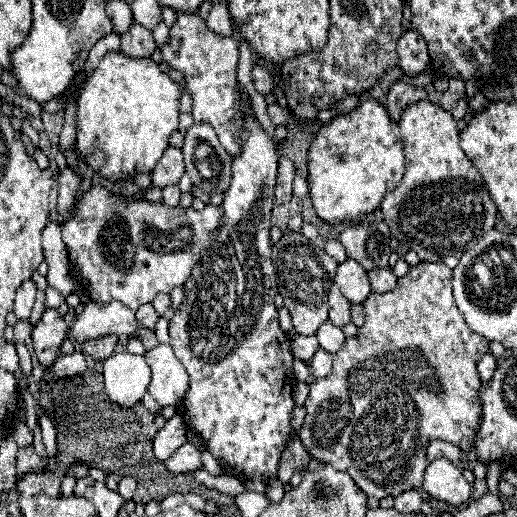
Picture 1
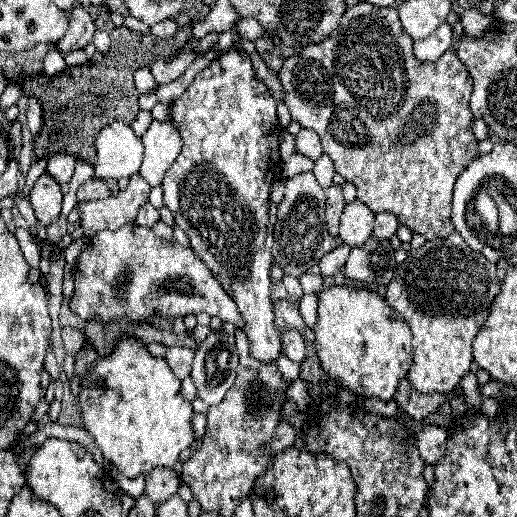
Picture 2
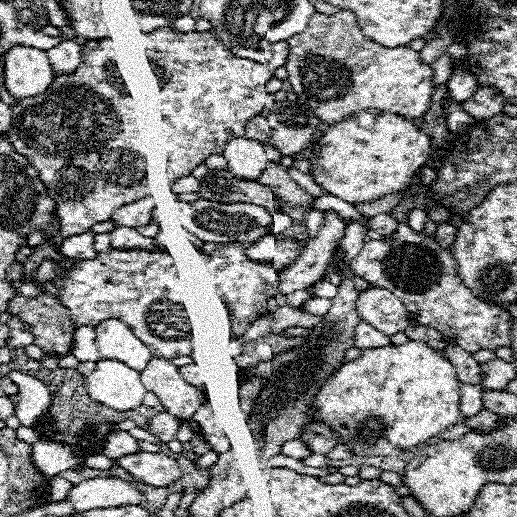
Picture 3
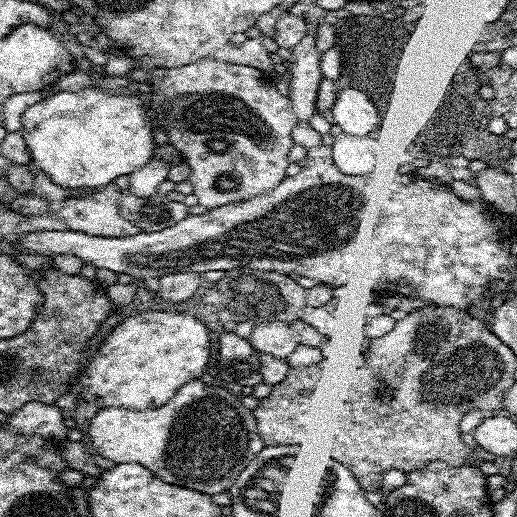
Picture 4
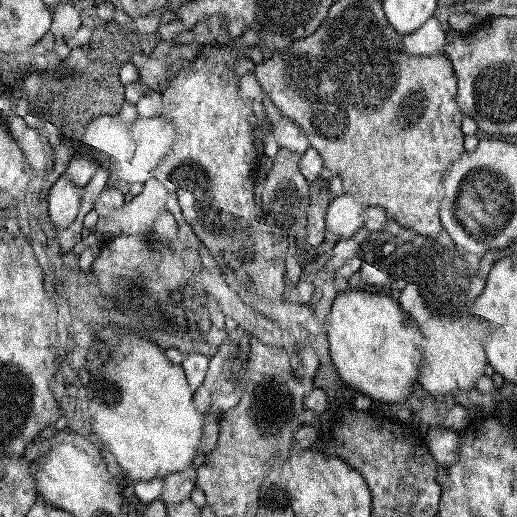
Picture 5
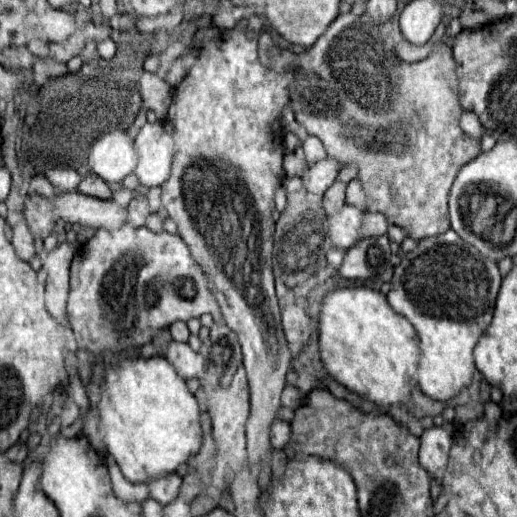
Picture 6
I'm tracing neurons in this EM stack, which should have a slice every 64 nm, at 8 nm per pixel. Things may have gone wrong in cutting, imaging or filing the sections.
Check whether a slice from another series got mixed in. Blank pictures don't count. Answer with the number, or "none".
none

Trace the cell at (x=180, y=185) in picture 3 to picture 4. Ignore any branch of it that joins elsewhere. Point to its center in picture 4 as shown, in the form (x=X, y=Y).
(x=323, y=323)

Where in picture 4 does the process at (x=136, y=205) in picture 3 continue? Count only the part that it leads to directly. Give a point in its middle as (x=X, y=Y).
(x=374, y=329)

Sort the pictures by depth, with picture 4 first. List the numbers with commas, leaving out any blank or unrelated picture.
4, 6, 1, 2, 5, 3

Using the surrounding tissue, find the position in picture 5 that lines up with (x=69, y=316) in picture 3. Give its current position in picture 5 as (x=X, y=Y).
(x=175, y=84)

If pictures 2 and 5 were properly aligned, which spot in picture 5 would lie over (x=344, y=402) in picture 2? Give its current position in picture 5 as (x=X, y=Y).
(x=359, y=408)

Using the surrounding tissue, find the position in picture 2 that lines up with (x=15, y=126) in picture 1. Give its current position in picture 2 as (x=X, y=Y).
(x=31, y=416)

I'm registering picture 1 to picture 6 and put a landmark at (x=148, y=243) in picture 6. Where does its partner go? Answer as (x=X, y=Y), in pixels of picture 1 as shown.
(x=149, y=286)

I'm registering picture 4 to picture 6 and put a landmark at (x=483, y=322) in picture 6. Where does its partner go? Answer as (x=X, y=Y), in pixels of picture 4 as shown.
(x=164, y=473)

